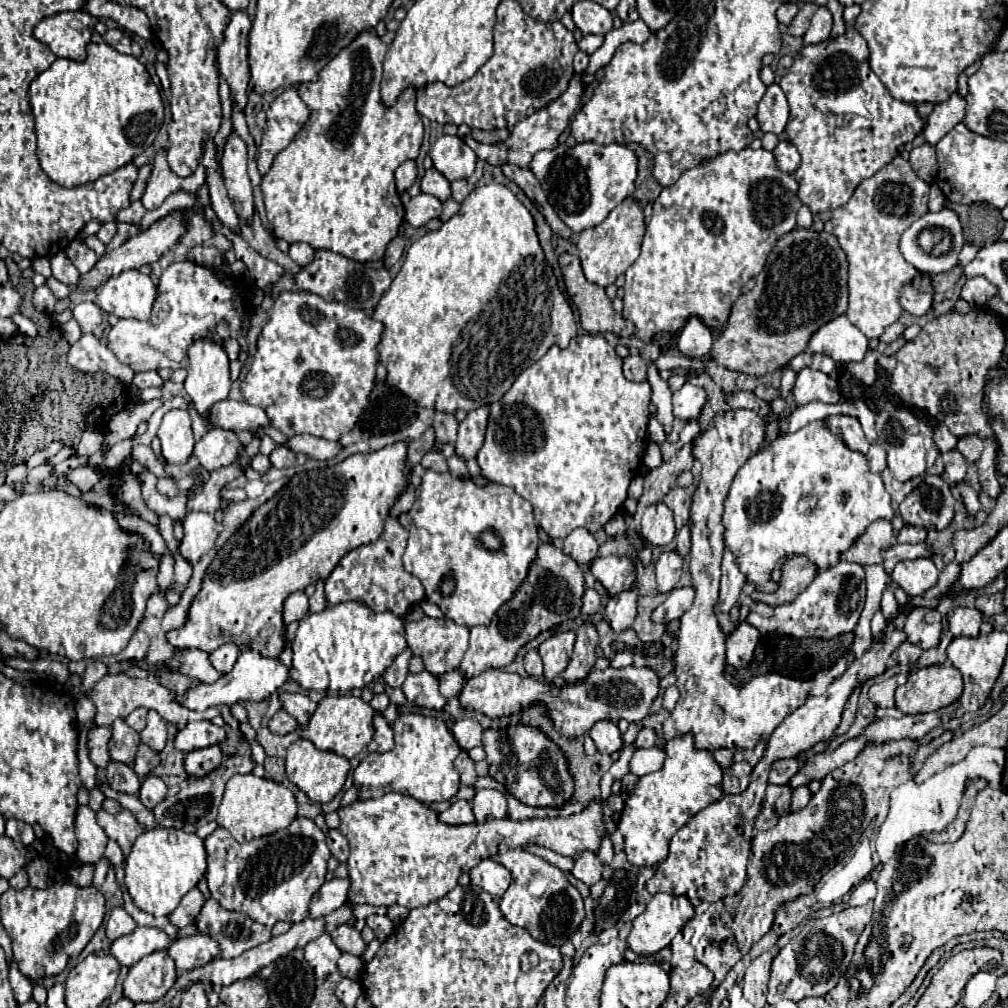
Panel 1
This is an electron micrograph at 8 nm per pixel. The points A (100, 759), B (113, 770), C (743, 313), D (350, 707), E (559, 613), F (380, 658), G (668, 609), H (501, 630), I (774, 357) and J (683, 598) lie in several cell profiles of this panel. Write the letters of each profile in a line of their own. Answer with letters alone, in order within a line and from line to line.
A
B
C I
D
E H
F
G J

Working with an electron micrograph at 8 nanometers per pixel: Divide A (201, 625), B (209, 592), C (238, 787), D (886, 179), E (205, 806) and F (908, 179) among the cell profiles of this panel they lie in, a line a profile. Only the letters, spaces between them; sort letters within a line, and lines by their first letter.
A B
C
D F
E

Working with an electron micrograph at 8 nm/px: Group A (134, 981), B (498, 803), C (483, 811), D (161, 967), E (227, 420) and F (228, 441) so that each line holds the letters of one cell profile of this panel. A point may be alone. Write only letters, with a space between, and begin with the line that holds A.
A D
B C
E
F

